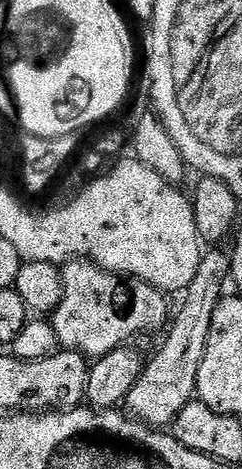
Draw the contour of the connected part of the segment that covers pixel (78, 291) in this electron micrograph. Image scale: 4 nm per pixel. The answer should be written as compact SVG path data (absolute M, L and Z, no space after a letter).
M74 258L63 264L62 301L52 312L50 322L58 333L61 348L80 352L85 357L99 357L133 342L136 334L165 330L170 307L165 292L141 279L130 279L104 271L90 259Z

